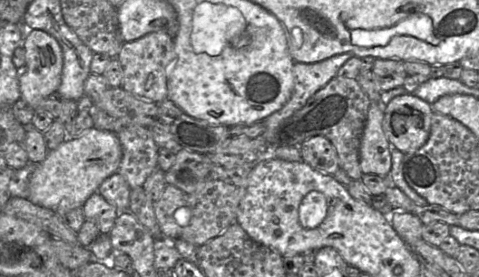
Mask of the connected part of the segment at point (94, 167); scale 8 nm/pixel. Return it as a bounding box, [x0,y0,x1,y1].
[28,127,122,213]

